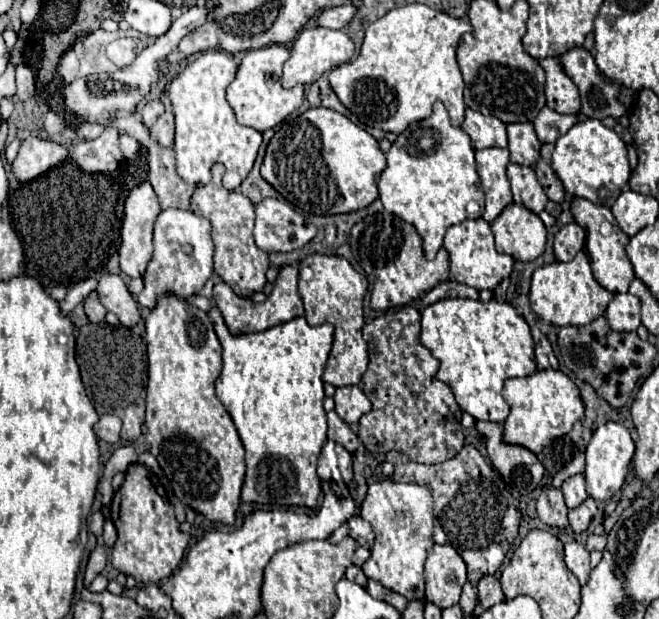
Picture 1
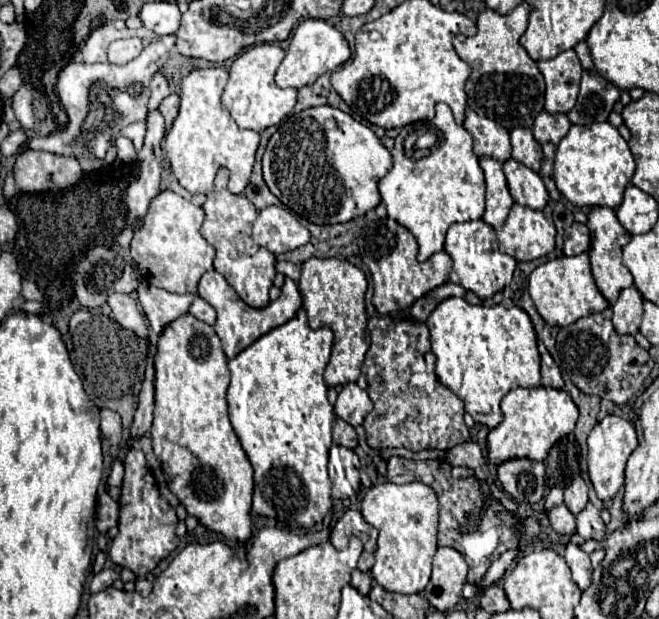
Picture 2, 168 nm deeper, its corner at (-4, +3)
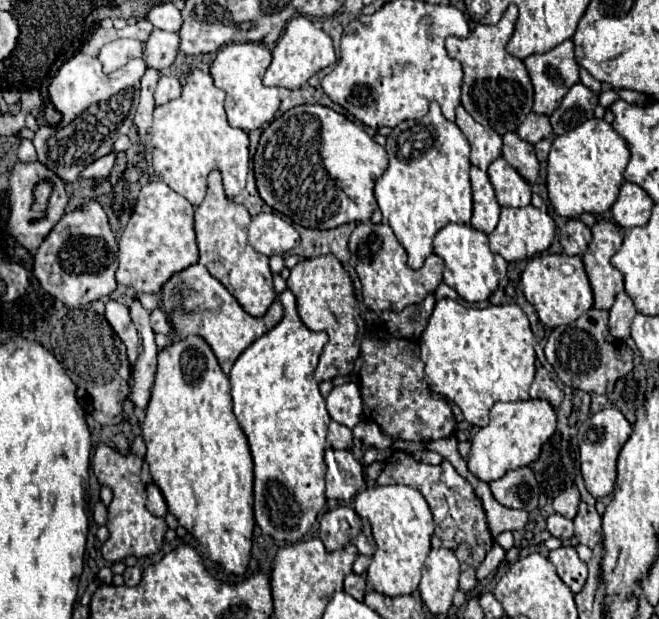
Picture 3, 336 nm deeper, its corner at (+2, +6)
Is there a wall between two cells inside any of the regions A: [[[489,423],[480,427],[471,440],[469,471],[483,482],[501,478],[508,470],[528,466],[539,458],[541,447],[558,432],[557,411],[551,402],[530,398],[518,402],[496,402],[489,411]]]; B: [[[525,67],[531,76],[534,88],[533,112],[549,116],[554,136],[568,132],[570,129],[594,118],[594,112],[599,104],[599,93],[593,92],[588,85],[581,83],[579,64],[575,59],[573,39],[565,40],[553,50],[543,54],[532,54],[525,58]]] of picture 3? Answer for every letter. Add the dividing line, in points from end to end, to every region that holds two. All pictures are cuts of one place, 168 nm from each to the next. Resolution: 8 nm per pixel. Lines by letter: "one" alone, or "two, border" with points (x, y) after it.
A: one
B: two, border (580, 81), (577, 81), (565, 93), (560, 104), (550, 116)

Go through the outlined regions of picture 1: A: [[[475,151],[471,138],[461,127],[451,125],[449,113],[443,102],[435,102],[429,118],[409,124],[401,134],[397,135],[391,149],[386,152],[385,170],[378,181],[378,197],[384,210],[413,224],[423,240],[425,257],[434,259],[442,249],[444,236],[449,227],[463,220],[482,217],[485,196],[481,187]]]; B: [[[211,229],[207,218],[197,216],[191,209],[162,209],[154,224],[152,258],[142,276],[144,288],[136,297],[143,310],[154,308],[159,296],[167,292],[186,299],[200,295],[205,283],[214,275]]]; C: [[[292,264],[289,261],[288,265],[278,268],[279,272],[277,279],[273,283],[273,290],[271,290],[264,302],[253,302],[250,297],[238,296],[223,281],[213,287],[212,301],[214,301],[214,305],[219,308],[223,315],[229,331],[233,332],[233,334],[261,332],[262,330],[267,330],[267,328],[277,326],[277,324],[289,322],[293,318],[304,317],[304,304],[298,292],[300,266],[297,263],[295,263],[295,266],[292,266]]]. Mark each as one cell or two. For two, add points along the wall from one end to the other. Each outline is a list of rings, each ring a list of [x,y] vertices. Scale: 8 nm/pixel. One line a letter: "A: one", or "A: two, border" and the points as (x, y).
A: one
B: one
C: one

